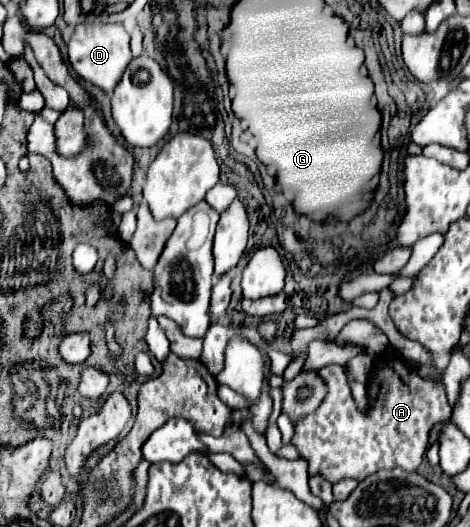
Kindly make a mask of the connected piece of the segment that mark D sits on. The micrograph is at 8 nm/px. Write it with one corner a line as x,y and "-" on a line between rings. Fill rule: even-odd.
92,23
78,25
68,39
68,61
72,69
92,85
98,85
102,91
112,93
118,77
122,77
126,65
130,63
130,37
120,23

